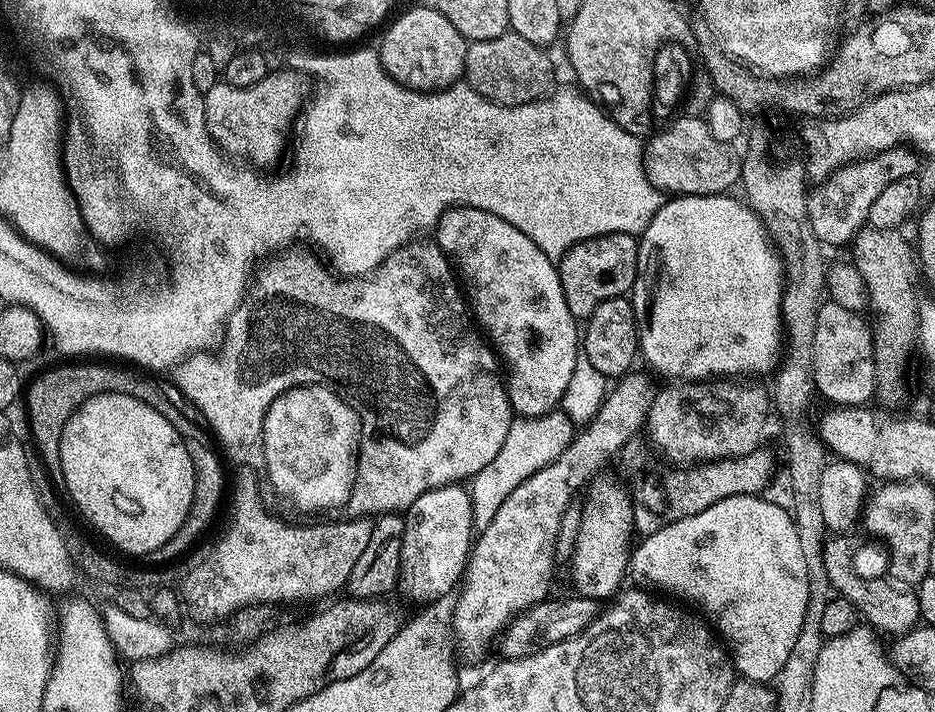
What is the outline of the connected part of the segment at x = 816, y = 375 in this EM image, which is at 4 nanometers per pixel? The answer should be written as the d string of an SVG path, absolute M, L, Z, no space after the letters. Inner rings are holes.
M831 302L821 303L818 310L818 322L814 330L814 346L812 347L812 382L817 393L820 392L832 406L864 406L875 397L876 371L872 357L872 328L864 321L859 312L846 310L846 306L838 306Z

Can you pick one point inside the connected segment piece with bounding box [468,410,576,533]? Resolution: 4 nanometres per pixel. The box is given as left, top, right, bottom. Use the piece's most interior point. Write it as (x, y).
(531, 444)

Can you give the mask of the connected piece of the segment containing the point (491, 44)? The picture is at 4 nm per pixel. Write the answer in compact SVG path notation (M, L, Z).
M511 30L498 38L474 40L466 50L463 79L475 92L505 108L532 104L535 100L545 99L557 83L552 60L544 52L547 51L541 45L526 42L526 38Z

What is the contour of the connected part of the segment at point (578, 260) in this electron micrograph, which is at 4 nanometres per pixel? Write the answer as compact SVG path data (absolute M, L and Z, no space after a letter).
M615 232L578 242L566 255L560 257L558 267L562 294L566 294L566 306L570 306L570 314L577 321L587 321L588 316L594 314L598 306L602 306L602 302L631 293L638 270L639 249L636 236Z

